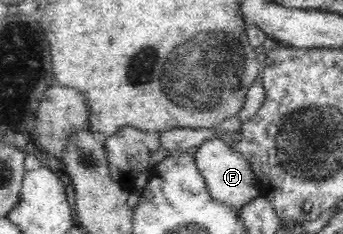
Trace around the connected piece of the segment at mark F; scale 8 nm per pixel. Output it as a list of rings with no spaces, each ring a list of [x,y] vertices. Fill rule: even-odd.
[[[214,138],[205,140],[194,150],[196,162],[200,165],[200,170],[204,172],[212,194],[217,199],[221,199],[225,203],[231,203],[233,207],[238,209],[250,204],[256,197],[263,196],[262,182],[256,174],[252,162],[244,156],[244,152],[240,152],[235,144],[230,145],[222,138]]]

